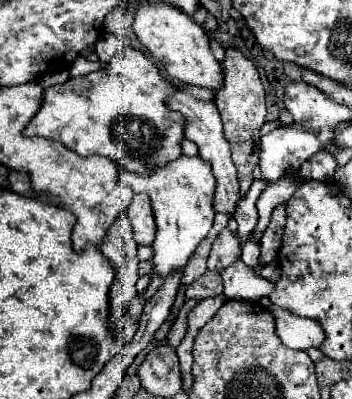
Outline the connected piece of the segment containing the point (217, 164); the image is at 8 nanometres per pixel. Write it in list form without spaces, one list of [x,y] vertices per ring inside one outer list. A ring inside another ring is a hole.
[[[177,91],[177,95],[173,95],[171,99],[167,99],[169,107],[171,109],[177,109],[185,115],[187,119],[187,127],[185,127],[185,137],[193,143],[197,143],[199,147],[199,155],[201,159],[207,159],[211,163],[211,169],[213,169],[213,175],[217,179],[217,191],[215,191],[215,209],[217,211],[223,211],[223,213],[233,213],[237,201],[239,201],[239,187],[237,187],[237,171],[235,171],[235,165],[231,161],[231,151],[229,151],[229,143],[225,141],[223,137],[223,125],[221,125],[221,117],[219,117],[219,111],[217,107],[211,103],[211,101],[199,101],[195,99],[193,95],[185,93],[185,91]],[[227,191],[235,191],[233,197],[231,193]]]

